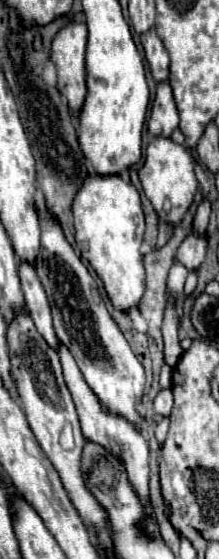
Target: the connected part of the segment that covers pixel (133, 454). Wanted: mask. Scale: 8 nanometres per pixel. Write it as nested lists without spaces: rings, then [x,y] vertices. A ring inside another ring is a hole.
[[[60,345],[60,363],[62,363],[62,369],[64,369],[64,379],[66,379],[66,385],[72,393],[72,399],[74,399],[74,405],[76,405],[76,411],[78,411],[78,417],[80,417],[80,427],[82,427],[82,435],[86,441],[90,443],[98,443],[102,447],[106,447],[106,451],[110,453],[116,453],[124,467],[126,467],[126,473],[128,473],[128,479],[130,479],[130,485],[134,487],[134,491],[138,493],[138,497],[142,499],[142,505],[148,509],[148,513],[144,515],[144,521],[142,521],[142,533],[146,537],[154,537],[158,533],[158,523],[154,519],[154,513],[150,511],[150,493],[148,493],[148,443],[146,439],[128,423],[124,421],[122,417],[114,417],[114,415],[108,415],[102,405],[98,403],[96,395],[92,393],[92,389],[86,385],[74,357],[70,355],[70,351]]]

